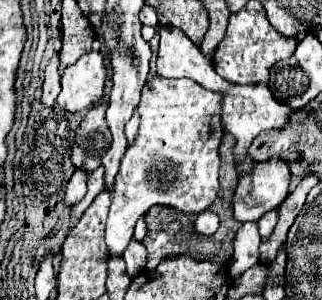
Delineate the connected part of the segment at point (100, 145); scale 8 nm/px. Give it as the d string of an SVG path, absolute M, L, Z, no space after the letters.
M97 104L95 108L91 108L75 132L75 146L71 152L71 162L77 170L91 172L85 160L91 156L97 160L103 158L107 148L111 146L111 132L105 122L105 108L107 104Z

